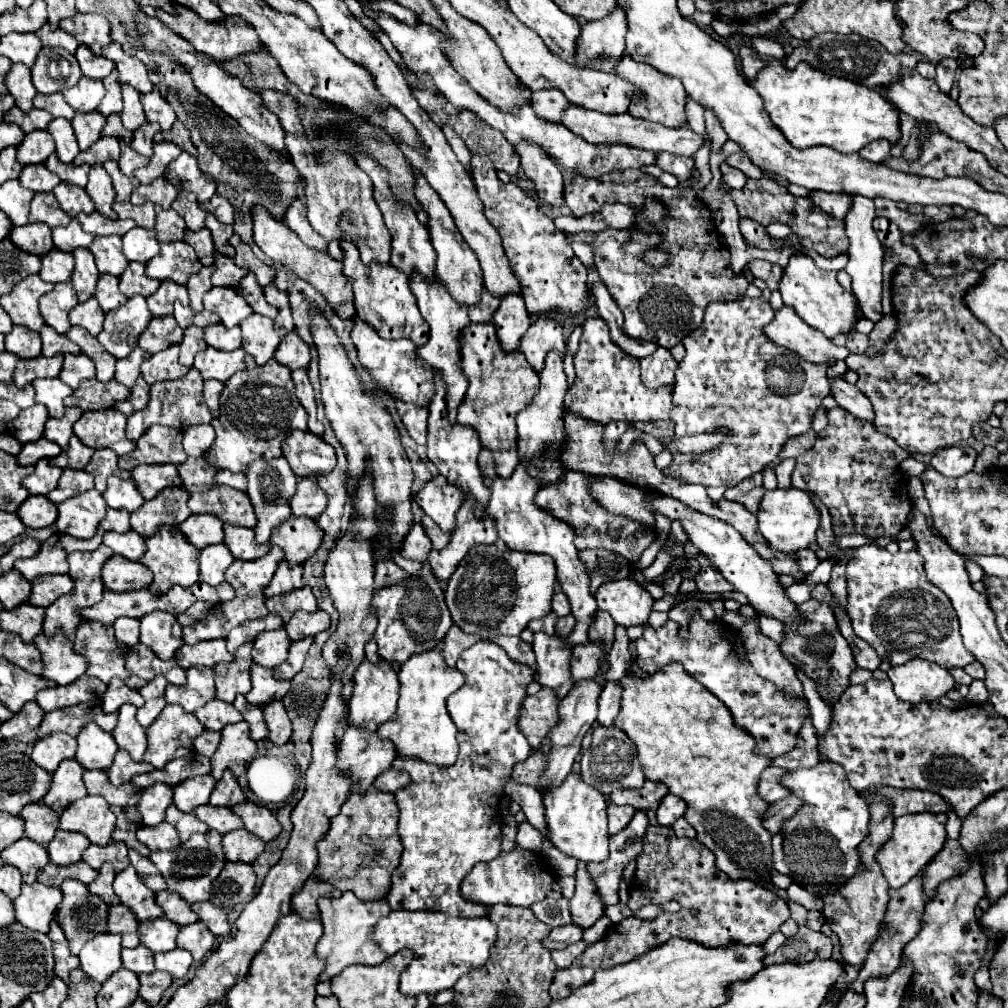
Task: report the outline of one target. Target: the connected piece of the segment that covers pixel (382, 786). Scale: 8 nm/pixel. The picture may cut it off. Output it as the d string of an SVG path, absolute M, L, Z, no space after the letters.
M396 768L382 772L374 782L374 786L382 792L398 792L400 788L408 788L408 784L410 784L410 774Z

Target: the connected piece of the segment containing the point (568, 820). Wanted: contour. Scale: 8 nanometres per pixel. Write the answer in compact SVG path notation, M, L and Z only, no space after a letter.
M570 772L568 780L560 784L560 788L550 788L548 796L544 796L546 806L546 822L550 830L552 844L578 860L584 862L604 862L608 858L608 828L606 828L606 800L604 794L594 792L596 788L588 788L580 774Z

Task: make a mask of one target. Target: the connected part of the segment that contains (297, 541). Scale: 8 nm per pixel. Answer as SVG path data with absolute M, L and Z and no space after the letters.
M290 516L284 524L274 528L270 542L284 550L288 564L296 566L318 550L322 542L322 530L306 516Z

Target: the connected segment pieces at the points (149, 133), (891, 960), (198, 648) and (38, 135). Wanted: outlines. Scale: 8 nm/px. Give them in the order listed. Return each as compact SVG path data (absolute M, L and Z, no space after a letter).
M144 122L136 132L134 132L134 140L132 140L132 148L136 152L140 152L142 156L152 156L152 144L154 144L154 134L160 132L158 124L152 122Z
M918 872L908 884L904 884L902 888L896 888L896 890L890 890L890 902L888 902L888 910L886 910L886 916L882 920L884 924L884 932L878 934L874 946L870 948L868 952L868 958L858 974L858 978L854 980L852 988L856 992L862 992L864 990L864 980L866 978L872 978L872 976L888 976L890 972L894 972L894 968L900 964L900 958L902 958L902 948L916 936L916 932L920 932L920 924L922 924L922 918L924 918L924 906L928 902L928 896L924 892L924 874Z
M208 640L208 642L198 642L194 646L184 644L174 660L182 666L182 668L190 668L190 666L216 666L222 662L232 662L232 654L226 650L226 640Z
M30 132L18 146L18 160L20 164L42 164L54 152L52 136L44 132Z

